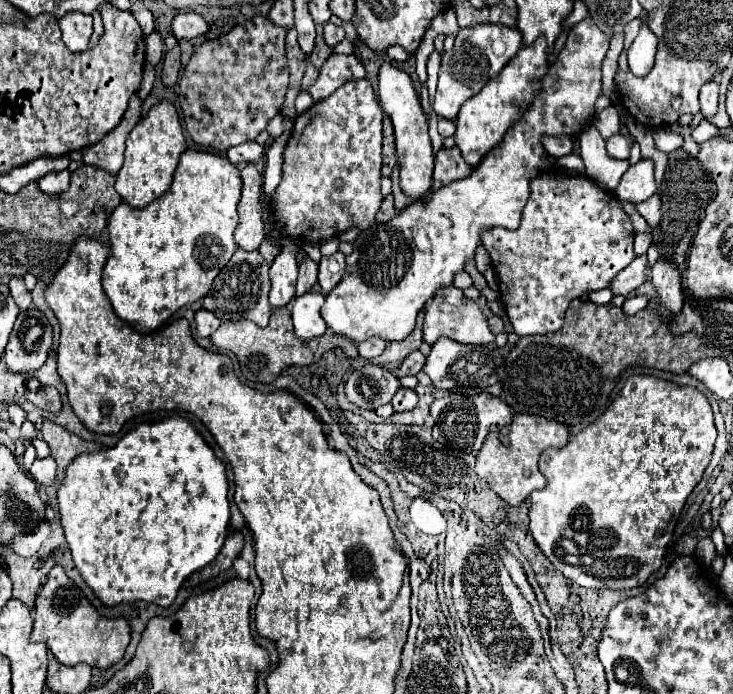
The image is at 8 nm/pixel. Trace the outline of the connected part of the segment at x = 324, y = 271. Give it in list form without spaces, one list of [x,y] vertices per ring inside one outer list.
[[[336,252],[332,256],[322,256],[318,264],[318,284],[322,286],[322,290],[330,292],[344,276],[344,270],[346,270],[346,264],[344,264],[342,252]]]

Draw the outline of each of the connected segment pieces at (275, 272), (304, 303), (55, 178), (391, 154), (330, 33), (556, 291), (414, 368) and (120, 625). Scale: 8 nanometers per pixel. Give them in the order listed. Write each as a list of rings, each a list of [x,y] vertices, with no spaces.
[[[280,236],[280,242],[282,242],[282,252],[270,266],[270,280],[272,280],[270,304],[274,308],[290,304],[290,300],[296,296],[296,278],[298,278],[296,252],[300,244],[296,244],[296,240],[288,236]]]
[[[308,292],[296,296],[292,302],[292,320],[294,320],[294,334],[300,340],[316,338],[326,332],[326,322],[320,316],[320,308],[324,304],[324,294]]]
[[[66,169],[58,173],[46,174],[44,178],[38,180],[38,188],[44,194],[60,194],[64,190],[68,190],[70,186],[71,172]]]
[[[384,118],[384,164],[382,164],[382,176],[390,176],[396,166],[396,148],[394,148],[394,128],[390,118]]]
[[[326,22],[324,24],[324,40],[330,44],[330,46],[336,46],[338,42],[344,40],[344,28],[342,26],[336,26],[332,22]]]
[[[546,170],[530,182],[530,196],[522,210],[522,220],[516,230],[490,228],[480,234],[482,246],[488,250],[492,266],[498,274],[498,292],[506,314],[518,336],[556,332],[564,324],[564,312],[570,300],[590,290],[610,286],[612,278],[634,260],[632,240],[634,230],[628,214],[620,208],[610,190],[600,188],[584,174],[568,174]]]
[[[416,350],[416,352],[412,352],[404,362],[402,362],[402,366],[398,366],[398,370],[394,372],[398,378],[402,378],[402,376],[408,376],[408,374],[418,374],[422,368],[424,368],[424,364],[426,364],[426,356],[420,352],[420,350]]]
[[[56,564],[48,572],[48,580],[36,598],[30,642],[44,642],[64,666],[84,662],[94,668],[110,668],[124,656],[130,642],[130,626],[124,618],[100,616],[82,590],[66,576],[64,568]]]

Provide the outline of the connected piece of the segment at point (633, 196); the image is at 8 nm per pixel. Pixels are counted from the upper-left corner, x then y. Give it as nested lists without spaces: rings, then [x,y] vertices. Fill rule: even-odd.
[[[640,160],[638,164],[630,166],[614,192],[620,200],[634,202],[634,204],[648,200],[656,192],[654,162],[652,160]]]

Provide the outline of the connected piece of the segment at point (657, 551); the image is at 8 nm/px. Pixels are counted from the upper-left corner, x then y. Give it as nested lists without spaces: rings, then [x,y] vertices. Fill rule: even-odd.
[[[646,374],[630,376],[626,380],[622,392],[618,394],[618,398],[612,402],[612,406],[600,418],[596,418],[592,424],[588,424],[584,430],[580,430],[564,448],[546,448],[542,452],[542,456],[538,460],[538,468],[546,476],[546,486],[542,490],[532,492],[528,498],[530,532],[536,540],[536,544],[540,546],[544,556],[554,564],[554,568],[558,568],[566,578],[574,580],[576,584],[580,584],[584,588],[628,590],[628,588],[638,586],[638,584],[642,586],[650,578],[650,574],[662,566],[666,546],[672,538],[672,532],[674,532],[676,520],[684,508],[684,502],[690,496],[690,492],[694,490],[694,486],[700,482],[700,478],[702,478],[702,474],[710,462],[714,440],[716,440],[714,416],[712,416],[710,402],[706,400],[706,396],[702,392],[698,392],[692,386],[676,386],[676,384],[662,380],[662,378],[656,378],[656,376],[646,376]]]

